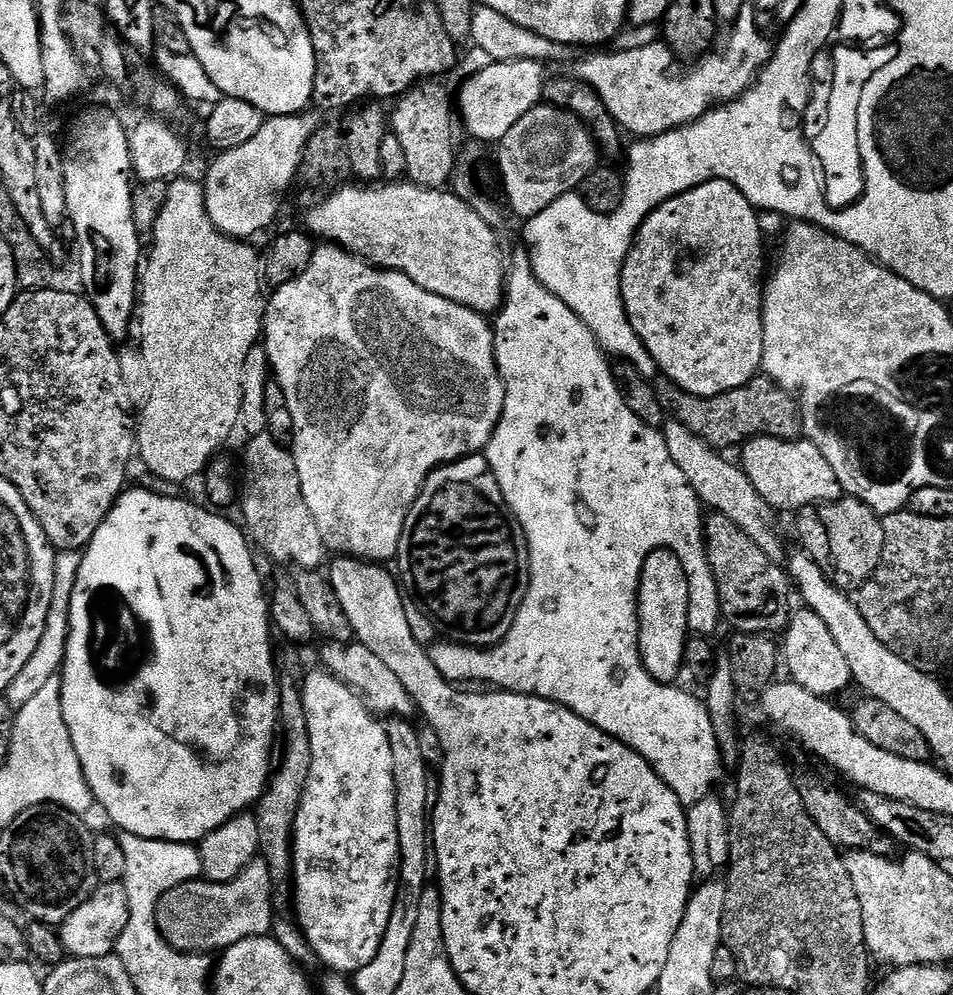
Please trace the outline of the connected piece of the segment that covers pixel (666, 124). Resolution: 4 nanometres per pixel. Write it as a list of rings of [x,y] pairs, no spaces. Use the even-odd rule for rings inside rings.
[[[745,6],[741,9],[736,19],[731,21],[729,28],[732,29],[729,30],[728,37],[724,40],[724,49],[721,52],[712,50],[701,56],[689,67],[692,69],[688,73],[679,72],[676,69],[678,58],[673,54],[671,48],[663,42],[657,42],[657,44],[644,44],[641,48],[628,46],[623,51],[600,50],[595,54],[585,55],[588,56],[585,60],[580,58],[575,61],[575,79],[586,82],[592,87],[598,94],[598,98],[602,98],[606,110],[629,137],[651,138],[673,132],[676,128],[695,124],[711,109],[743,96],[755,84],[760,71],[770,64],[774,44],[773,41],[771,44],[760,33],[760,28],[756,25],[756,16],[758,17],[758,12],[755,7]]]

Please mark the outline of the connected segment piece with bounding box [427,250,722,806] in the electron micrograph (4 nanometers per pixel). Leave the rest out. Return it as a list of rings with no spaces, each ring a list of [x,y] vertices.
[[[519,250],[510,256],[510,263],[507,265],[506,279],[504,282],[504,302],[502,307],[494,316],[494,335],[496,337],[496,365],[500,371],[500,377],[504,383],[504,409],[500,415],[498,426],[490,438],[486,455],[488,465],[492,467],[494,478],[504,495],[504,503],[510,513],[511,519],[524,531],[524,540],[528,543],[528,560],[526,556],[526,580],[528,576],[528,589],[523,589],[522,599],[516,609],[516,617],[506,634],[490,648],[469,648],[466,644],[449,642],[441,644],[435,642],[427,645],[428,663],[432,665],[435,675],[446,678],[451,683],[460,686],[463,680],[481,680],[481,685],[491,686],[496,690],[506,692],[521,692],[527,696],[537,696],[546,698],[555,704],[561,704],[570,709],[574,714],[586,718],[598,730],[618,738],[630,750],[642,754],[646,762],[674,790],[679,794],[680,800],[684,805],[693,804],[709,795],[708,784],[716,784],[720,780],[720,768],[722,769],[722,757],[720,747],[714,734],[712,719],[708,713],[707,703],[699,695],[684,692],[678,686],[672,684],[660,684],[644,668],[644,663],[640,657],[640,637],[638,635],[638,621],[636,618],[636,606],[638,603],[638,585],[640,582],[640,571],[646,562],[648,553],[654,548],[668,548],[677,556],[688,569],[688,583],[692,585],[692,590],[697,601],[705,600],[713,610],[719,609],[720,595],[716,579],[712,573],[712,567],[708,561],[708,551],[704,548],[704,538],[702,535],[702,505],[694,494],[690,482],[686,482],[686,474],[678,470],[674,458],[670,458],[670,450],[666,450],[663,431],[650,428],[646,423],[634,416],[633,411],[626,406],[622,400],[622,395],[618,392],[613,376],[613,365],[606,355],[600,343],[594,338],[594,334],[534,274],[530,266],[527,251]]]

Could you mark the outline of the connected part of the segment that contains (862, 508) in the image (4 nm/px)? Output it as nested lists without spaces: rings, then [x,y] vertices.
[[[845,495],[829,504],[801,508],[795,520],[796,532],[800,535],[799,547],[823,568],[835,588],[840,589],[841,592],[855,593],[874,574],[882,558],[882,546],[886,542],[886,534],[883,519],[870,506],[866,506],[861,500],[855,500],[852,496]]]

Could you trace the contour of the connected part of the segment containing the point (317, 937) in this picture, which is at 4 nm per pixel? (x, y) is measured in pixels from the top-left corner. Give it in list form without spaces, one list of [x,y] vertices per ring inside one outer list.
[[[317,670],[302,680],[304,705],[306,706],[306,722],[312,747],[312,765],[310,776],[306,782],[301,802],[298,806],[294,837],[294,915],[308,945],[312,947],[315,959],[336,974],[355,974],[359,968],[366,966],[378,954],[378,946],[386,934],[386,922],[390,922],[390,910],[394,910],[396,882],[400,867],[400,847],[398,846],[398,818],[394,810],[394,757],[390,754],[390,738],[388,729],[373,713],[364,706],[364,701],[356,693],[347,688],[338,678],[329,672]]]

